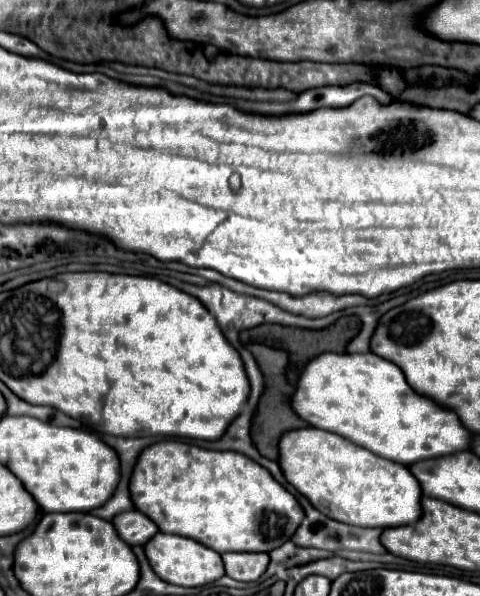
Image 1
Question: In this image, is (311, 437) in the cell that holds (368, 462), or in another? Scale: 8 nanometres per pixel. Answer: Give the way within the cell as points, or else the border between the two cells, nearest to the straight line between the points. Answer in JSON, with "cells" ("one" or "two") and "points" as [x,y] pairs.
{"cells":"one","points":[[321,452]]}

